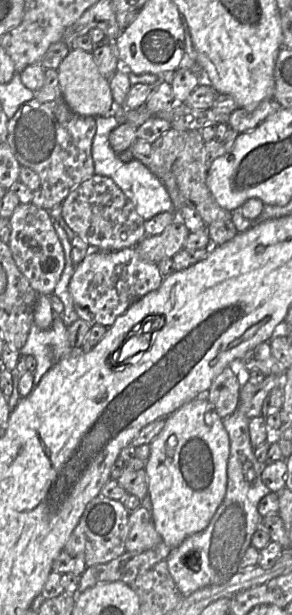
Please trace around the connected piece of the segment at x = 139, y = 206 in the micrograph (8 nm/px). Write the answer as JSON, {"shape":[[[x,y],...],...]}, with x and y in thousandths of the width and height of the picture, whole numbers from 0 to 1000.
{"shape":[[[404,187],[329,190],[332,208],[315,231],[325,285],[380,289],[452,327],[469,346],[493,358],[507,358],[545,346],[592,343],[592,330],[562,299],[486,263],[462,257],[445,263],[421,263],[380,241],[373,220],[418,198],[418,192]]]}

